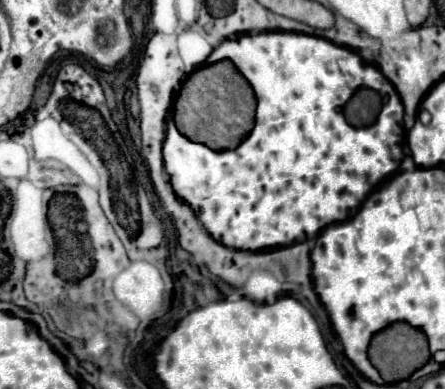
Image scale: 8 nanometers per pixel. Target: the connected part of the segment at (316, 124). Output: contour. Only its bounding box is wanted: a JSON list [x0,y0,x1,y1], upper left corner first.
[163,32,407,252]

